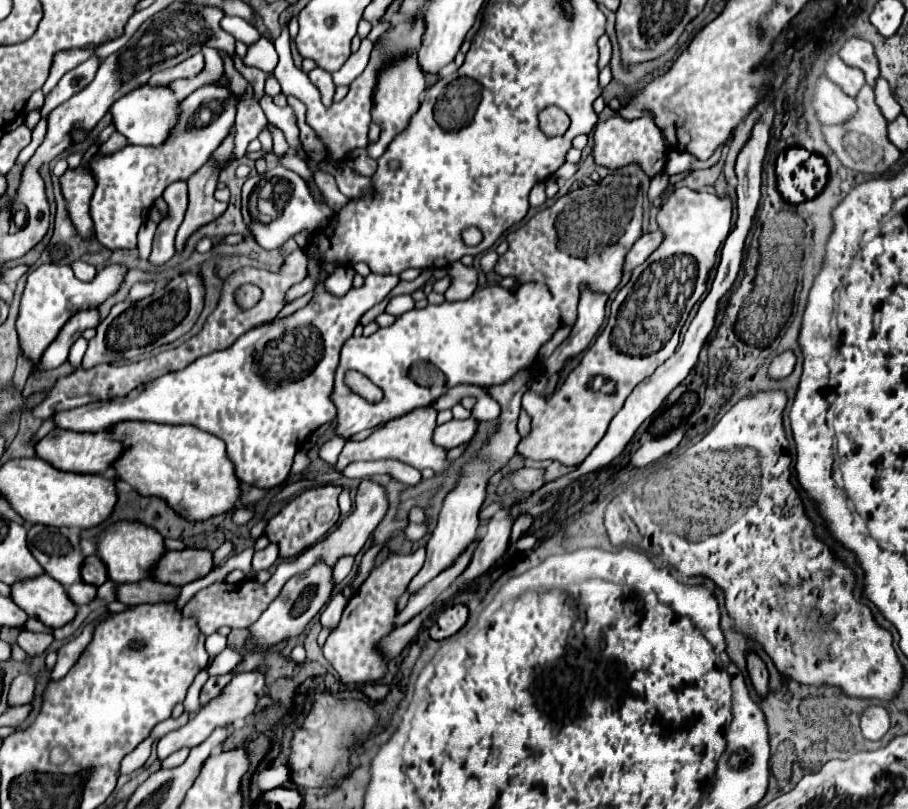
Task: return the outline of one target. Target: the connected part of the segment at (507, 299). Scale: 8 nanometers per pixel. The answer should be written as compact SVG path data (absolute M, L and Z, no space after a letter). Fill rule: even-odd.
M527 282L521 284L515 292L501 288L501 286L485 286L481 290L475 290L475 294L461 302L443 302L443 304L429 304L423 310L409 310L401 314L395 324L389 328L379 328L373 336L365 338L349 338L341 350L341 362L335 376L335 392L333 402L337 404L337 434L343 438L351 438L353 434L375 428L379 424L385 424L403 412L409 412L413 408L431 406L439 396L443 396L449 388L459 384L475 384L479 388L493 388L501 386L507 380L511 380L519 370L531 370L537 364L539 350L543 344L547 344L553 334L559 330L561 324L561 312L545 284ZM417 362L429 362L437 370L443 372L445 384L417 384L411 376L411 366ZM357 370L365 374L371 382L375 382L383 392L383 400L377 404L367 402L363 396L353 392L345 384L345 372Z

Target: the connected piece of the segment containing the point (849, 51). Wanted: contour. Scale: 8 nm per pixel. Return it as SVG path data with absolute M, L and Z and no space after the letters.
M851 38L843 44L839 56L847 66L859 68L865 74L869 86L875 88L875 82L881 78L881 74L879 74L879 60L875 56L873 44L859 38Z

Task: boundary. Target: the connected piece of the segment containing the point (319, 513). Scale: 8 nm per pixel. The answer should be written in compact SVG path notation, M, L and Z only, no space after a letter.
M321 486L315 490L305 490L301 496L293 498L277 516L273 516L267 524L267 536L271 542L279 544L281 558L291 558L303 552L307 546L319 542L337 522L339 522L339 486Z

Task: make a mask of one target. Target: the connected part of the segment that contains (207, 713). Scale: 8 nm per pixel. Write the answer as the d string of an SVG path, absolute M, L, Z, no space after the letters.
M255 670L255 672L239 672L233 676L233 680L221 690L219 696L215 696L213 700L209 700L207 704L203 704L197 712L197 716L193 720L189 720L183 728L175 730L175 732L169 732L167 736L163 736L159 742L157 742L157 754L159 754L159 760L167 758L169 754L173 754L175 750L187 746L187 748L193 748L197 744L201 744L201 740L205 740L215 728L221 728L221 726L227 726L227 724L233 724L233 722L239 722L243 720L245 716L249 716L253 710L255 710L255 702L265 694L265 676L263 676L263 670Z

